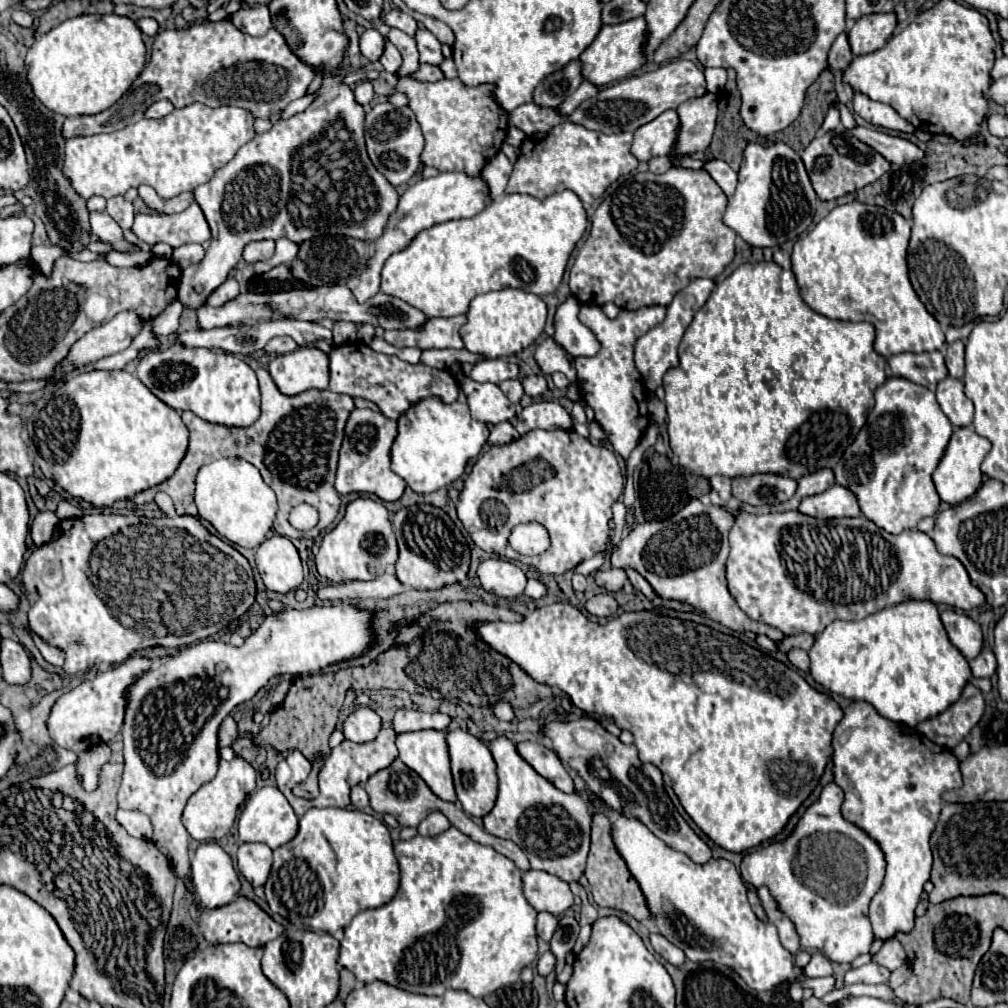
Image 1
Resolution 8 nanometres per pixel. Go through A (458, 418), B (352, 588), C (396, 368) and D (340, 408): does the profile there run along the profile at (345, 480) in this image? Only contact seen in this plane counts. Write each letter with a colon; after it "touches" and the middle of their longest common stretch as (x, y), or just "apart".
A: touches (389, 457)
B: apart
C: touches (386, 416)
D: touches (338, 454)

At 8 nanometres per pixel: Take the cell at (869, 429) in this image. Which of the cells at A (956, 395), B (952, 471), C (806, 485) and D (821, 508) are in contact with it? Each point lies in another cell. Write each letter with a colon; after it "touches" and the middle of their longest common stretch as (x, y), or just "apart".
A: touches (941, 410)
B: touches (937, 467)
C: touches (834, 475)
D: touches (853, 494)

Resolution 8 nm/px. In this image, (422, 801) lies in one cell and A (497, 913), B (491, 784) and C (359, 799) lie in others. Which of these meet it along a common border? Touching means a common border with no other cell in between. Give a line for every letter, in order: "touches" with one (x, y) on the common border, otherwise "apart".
A: touches (489, 846)
B: touches (464, 810)
C: touches (366, 793)

